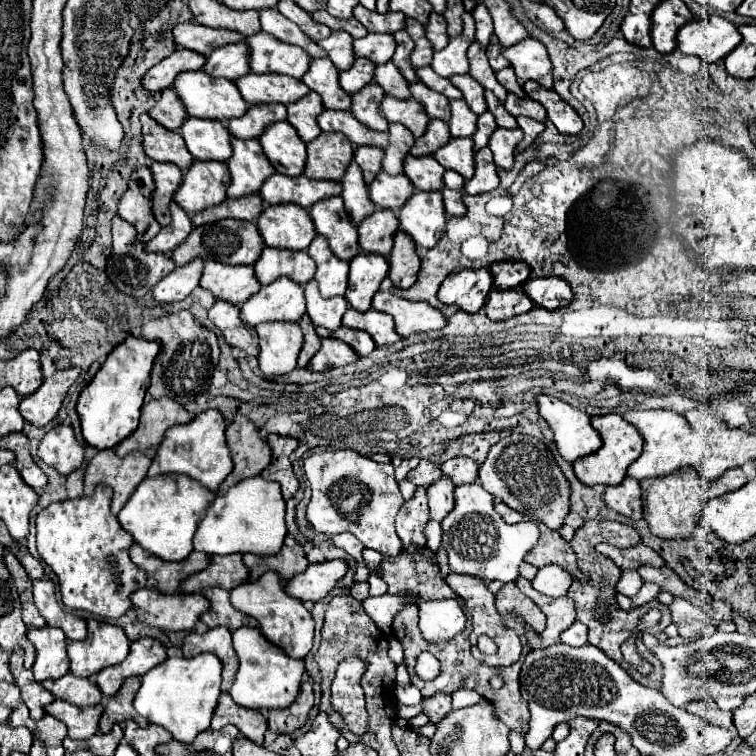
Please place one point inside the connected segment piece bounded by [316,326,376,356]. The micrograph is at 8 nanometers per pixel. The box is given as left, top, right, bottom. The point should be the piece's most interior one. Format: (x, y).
(361, 342)

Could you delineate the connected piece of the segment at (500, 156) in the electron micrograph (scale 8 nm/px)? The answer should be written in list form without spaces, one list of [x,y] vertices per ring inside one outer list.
[[[498,128],[492,136],[490,136],[490,144],[488,148],[494,154],[494,162],[498,168],[510,170],[514,164],[514,148],[516,144],[522,140],[522,130],[506,130],[506,128]]]

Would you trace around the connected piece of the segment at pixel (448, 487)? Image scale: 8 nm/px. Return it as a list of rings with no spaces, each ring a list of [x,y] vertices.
[[[442,476],[434,486],[428,488],[428,506],[430,506],[430,516],[434,520],[442,520],[454,506],[454,482],[450,478]]]

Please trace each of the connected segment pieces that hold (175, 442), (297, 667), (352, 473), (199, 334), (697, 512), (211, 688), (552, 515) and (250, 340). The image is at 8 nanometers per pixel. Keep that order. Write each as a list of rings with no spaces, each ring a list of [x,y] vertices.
[[[206,410],[198,414],[190,424],[172,426],[152,460],[148,478],[156,478],[162,474],[186,474],[192,480],[200,482],[204,488],[216,492],[234,466],[224,432],[226,432],[226,424],[218,410]]]
[[[238,628],[234,632],[234,650],[240,658],[240,668],[236,672],[234,684],[228,690],[234,702],[244,708],[288,708],[298,692],[304,674],[304,660],[294,660],[286,656],[278,646],[270,644],[258,628]]]
[[[330,450],[308,456],[304,460],[304,472],[312,488],[306,518],[316,532],[326,536],[352,532],[366,548],[388,556],[396,556],[402,550],[402,542],[394,530],[394,520],[404,498],[394,480],[394,466],[390,462],[378,464],[354,450]]]
[[[188,310],[168,314],[156,320],[148,320],[142,326],[142,334],[146,340],[156,340],[162,344],[152,372],[148,392],[152,398],[174,398],[182,406],[202,396],[212,384],[212,372],[218,366],[218,340],[212,330],[202,326]]]
[[[682,468],[676,474],[666,478],[646,478],[642,480],[642,512],[644,520],[648,522],[652,534],[666,538],[666,540],[686,540],[696,530],[702,510],[708,506],[712,498],[718,498],[726,492],[738,490],[748,482],[742,468],[732,468],[722,474],[722,478],[710,482],[702,478],[694,468]]]
[[[214,654],[194,658],[168,658],[142,676],[142,686],[134,698],[134,708],[148,722],[172,732],[178,742],[192,742],[202,730],[210,728],[210,718],[220,696],[222,664]]]
[[[510,434],[494,444],[486,462],[480,466],[482,486],[512,510],[530,516],[534,522],[544,522],[550,530],[558,530],[570,512],[570,484],[556,464],[550,448],[526,434]]]
[[[216,300],[214,306],[208,310],[208,318],[224,334],[226,344],[244,350],[248,356],[258,356],[258,336],[248,324],[240,320],[238,314],[238,306],[224,300]]]

